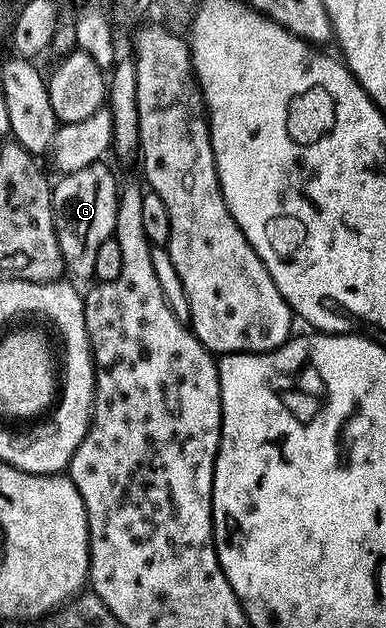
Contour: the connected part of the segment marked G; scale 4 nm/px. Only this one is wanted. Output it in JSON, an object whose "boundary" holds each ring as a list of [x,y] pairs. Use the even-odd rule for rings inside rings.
{"boundary":[[[103,162],[90,164],[85,166],[85,170],[60,175],[51,189],[51,205],[63,266],[68,273],[72,272],[70,275],[76,281],[90,281],[94,277],[97,250],[101,242],[112,239],[115,234],[121,184],[115,181],[114,174],[105,165]]]}

